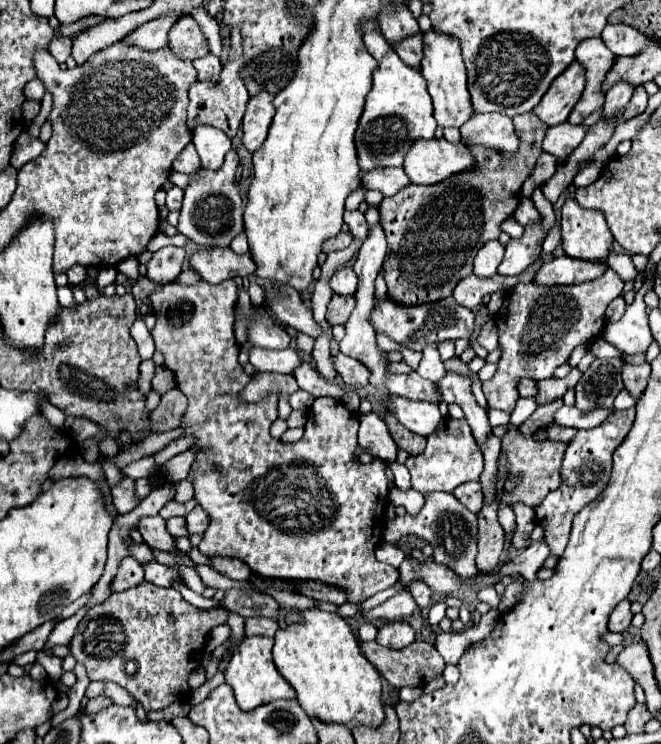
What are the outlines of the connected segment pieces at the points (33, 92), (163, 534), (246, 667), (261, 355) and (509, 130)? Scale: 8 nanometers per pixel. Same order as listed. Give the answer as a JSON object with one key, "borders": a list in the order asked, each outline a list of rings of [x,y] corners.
{"borders":[[[[31,80],[27,86],[25,86],[25,98],[27,100],[37,100],[37,102],[41,102],[43,100],[43,94],[45,94],[45,90],[43,90],[43,84],[41,84],[41,80]]],[[[145,516],[145,518],[139,520],[137,528],[139,528],[147,546],[159,548],[159,550],[165,550],[165,552],[175,548],[173,536],[165,530],[165,520],[161,516]]],[[[267,636],[243,638],[243,642],[235,648],[229,666],[225,668],[225,680],[231,684],[241,710],[253,710],[259,704],[273,702],[279,698],[295,698],[293,686],[289,686],[289,682],[285,682],[285,678],[273,666],[271,648],[273,648],[273,638]]],[[[257,346],[249,352],[249,362],[255,366],[257,372],[279,372],[291,374],[297,366],[303,364],[299,354],[291,348],[285,350],[261,350]]],[[[473,114],[461,126],[461,138],[465,144],[483,144],[503,154],[513,154],[519,146],[513,122],[503,114]]]]}

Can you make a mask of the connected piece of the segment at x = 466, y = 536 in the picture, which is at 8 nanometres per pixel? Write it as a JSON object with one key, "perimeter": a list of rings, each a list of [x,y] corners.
{"perimeter":[[[429,492],[429,494],[423,494],[423,496],[425,496],[425,504],[423,504],[421,512],[415,514],[415,516],[405,514],[401,520],[389,522],[385,526],[383,540],[387,544],[397,544],[401,538],[405,538],[409,534],[419,536],[433,546],[433,562],[445,564],[449,570],[453,570],[463,580],[475,578],[477,572],[479,572],[477,564],[475,564],[477,532],[479,532],[477,514],[473,514],[471,510],[461,506],[461,502],[449,492]]]}

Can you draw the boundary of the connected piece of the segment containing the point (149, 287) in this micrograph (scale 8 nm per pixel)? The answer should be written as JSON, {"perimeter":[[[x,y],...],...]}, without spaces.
{"perimeter":[[[139,276],[139,278],[133,282],[131,292],[133,292],[133,296],[135,296],[137,300],[141,300],[141,298],[147,298],[149,292],[153,292],[153,290],[157,290],[157,288],[161,288],[161,286],[163,286],[163,284],[157,284],[157,282],[149,280],[147,276]]]}

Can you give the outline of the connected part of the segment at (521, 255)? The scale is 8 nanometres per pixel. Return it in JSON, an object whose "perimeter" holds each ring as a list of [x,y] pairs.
{"perimeter":[[[543,218],[537,222],[531,222],[525,226],[525,232],[521,238],[511,238],[505,250],[505,258],[499,264],[499,274],[503,276],[517,276],[523,274],[527,266],[531,266],[539,254],[541,254],[541,244],[545,240],[543,232]]]}

